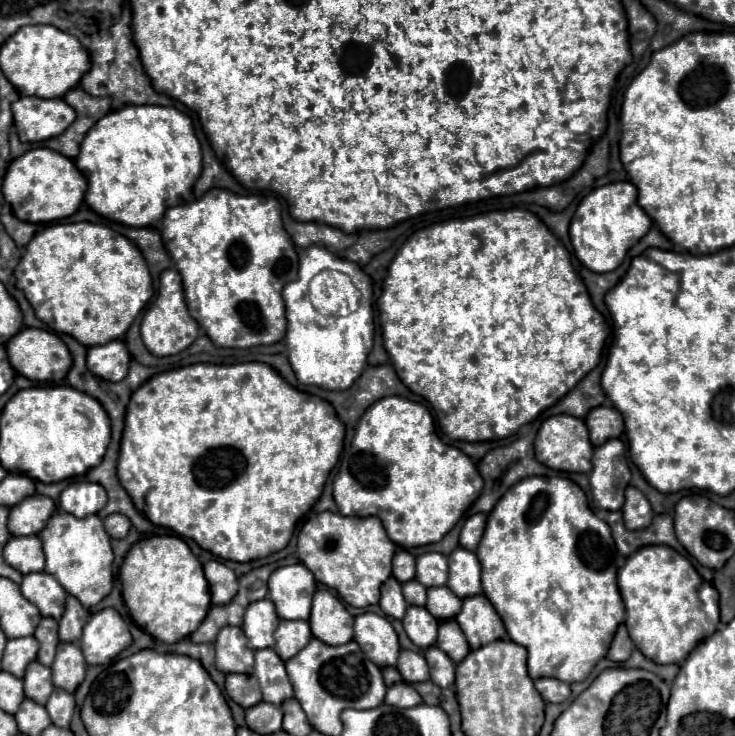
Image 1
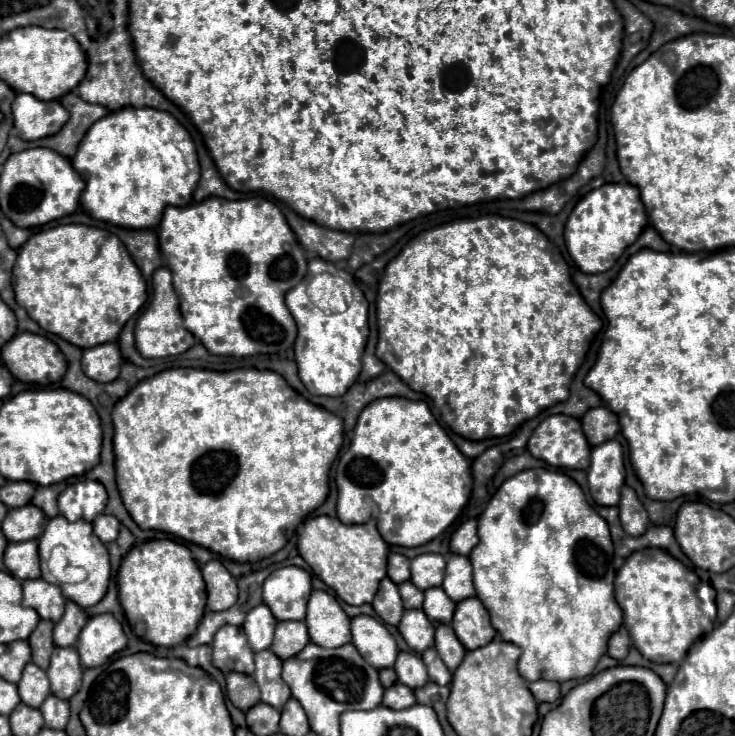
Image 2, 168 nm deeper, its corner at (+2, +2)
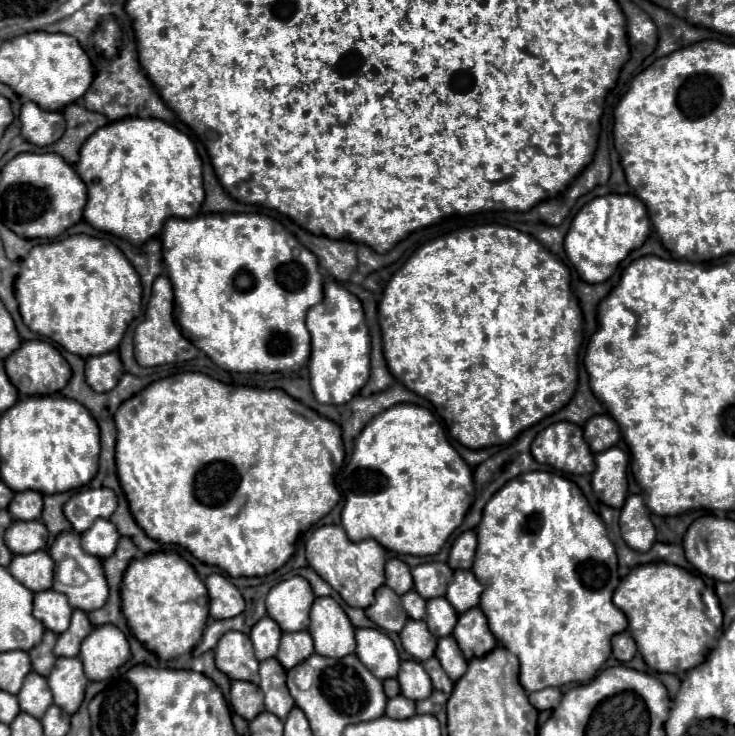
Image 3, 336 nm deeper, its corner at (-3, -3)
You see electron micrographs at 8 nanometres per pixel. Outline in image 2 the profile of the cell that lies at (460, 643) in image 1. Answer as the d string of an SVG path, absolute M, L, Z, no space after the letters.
M446 623L436 627L436 651L440 653L440 657L444 659L450 671L454 671L462 663L464 653L466 653L464 645L456 639L456 633Z

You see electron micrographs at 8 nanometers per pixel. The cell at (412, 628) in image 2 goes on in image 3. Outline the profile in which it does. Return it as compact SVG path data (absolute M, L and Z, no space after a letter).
M407 620L405 628L401 630L401 644L405 652L409 652L415 660L423 662L429 656L433 656L437 638L429 632L423 620Z

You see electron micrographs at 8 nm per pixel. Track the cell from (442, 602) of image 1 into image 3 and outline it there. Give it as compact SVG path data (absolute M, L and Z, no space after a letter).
M445 598L427 600L427 626L433 636L449 636L457 624L457 612Z

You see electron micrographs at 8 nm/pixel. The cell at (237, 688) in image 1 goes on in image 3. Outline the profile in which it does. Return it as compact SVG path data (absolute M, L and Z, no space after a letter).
M243 680L231 682L229 702L235 714L239 714L245 720L253 720L265 710L261 688Z

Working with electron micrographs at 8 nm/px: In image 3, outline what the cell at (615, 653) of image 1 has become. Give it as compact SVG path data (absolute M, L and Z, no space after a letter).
M627 630L617 634L617 636L613 636L611 642L613 642L613 656L619 662L629 662L635 656L635 652L637 652L635 640L633 640L633 636Z

